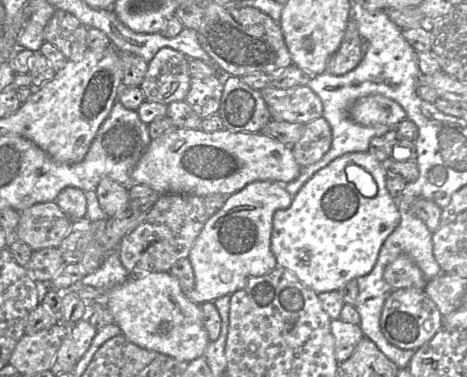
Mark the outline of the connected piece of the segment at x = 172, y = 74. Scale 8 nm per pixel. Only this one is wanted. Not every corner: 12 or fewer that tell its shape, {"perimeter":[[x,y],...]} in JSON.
{"perimeter":[[160,49],[139,86],[145,101],[184,101],[189,58]]}

